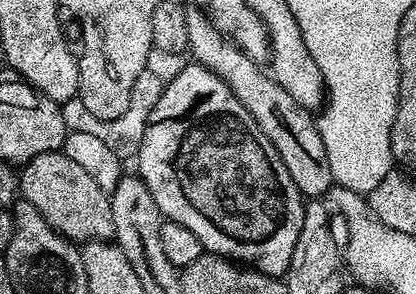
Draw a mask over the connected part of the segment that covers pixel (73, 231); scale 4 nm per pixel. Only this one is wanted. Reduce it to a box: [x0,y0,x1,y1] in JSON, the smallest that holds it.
[19,150,114,244]

